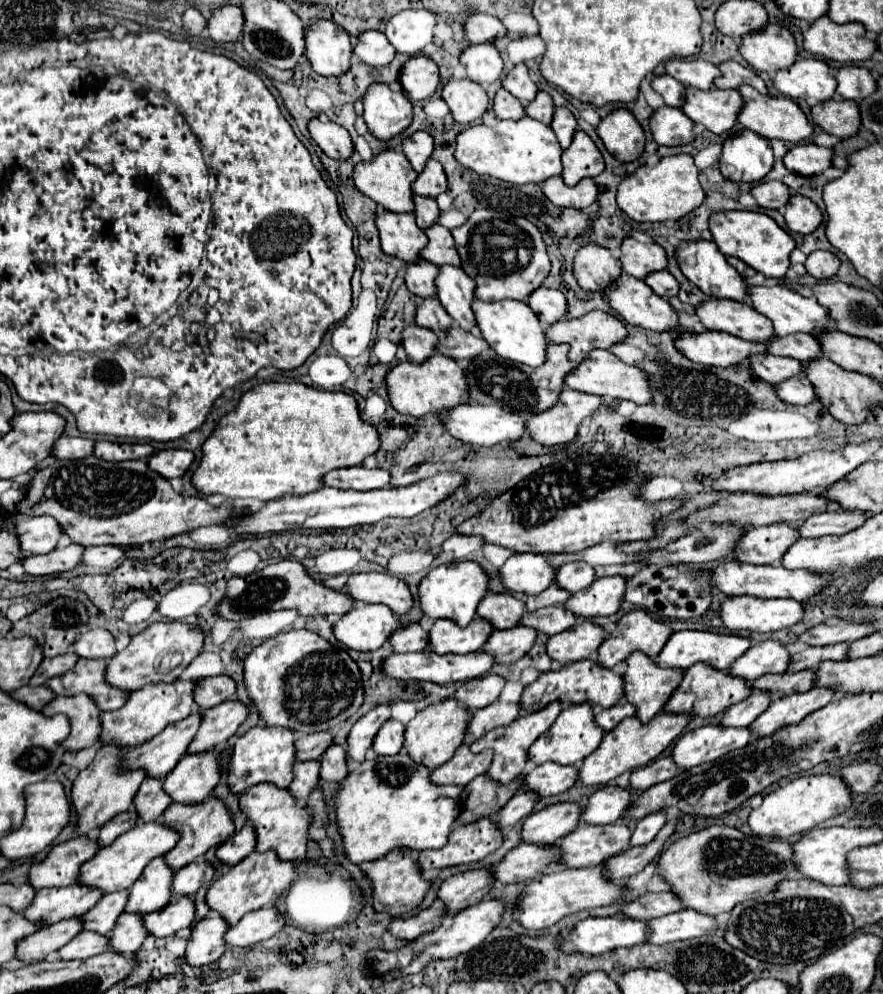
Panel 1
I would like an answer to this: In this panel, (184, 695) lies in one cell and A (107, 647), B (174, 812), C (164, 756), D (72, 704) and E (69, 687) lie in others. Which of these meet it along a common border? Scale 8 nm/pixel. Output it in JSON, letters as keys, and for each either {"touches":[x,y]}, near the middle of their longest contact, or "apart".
{"A":"apart","B":"apart","C":{"touches":[161,730]},"D":{"touches":[100,727]},"E":{"touches":[120,707]}}

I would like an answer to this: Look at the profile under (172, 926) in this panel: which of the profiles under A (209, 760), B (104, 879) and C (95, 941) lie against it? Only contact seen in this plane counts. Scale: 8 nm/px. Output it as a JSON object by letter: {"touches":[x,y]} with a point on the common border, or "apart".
{"A":"apart","B":"apart","C":"apart"}

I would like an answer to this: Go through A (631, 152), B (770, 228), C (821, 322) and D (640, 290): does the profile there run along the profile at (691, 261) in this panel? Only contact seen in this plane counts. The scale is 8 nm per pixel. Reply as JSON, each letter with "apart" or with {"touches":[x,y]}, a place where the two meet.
{"A":"apart","B":{"touches":[717,248]},"C":{"touches":[746,292]},"D":"apart"}

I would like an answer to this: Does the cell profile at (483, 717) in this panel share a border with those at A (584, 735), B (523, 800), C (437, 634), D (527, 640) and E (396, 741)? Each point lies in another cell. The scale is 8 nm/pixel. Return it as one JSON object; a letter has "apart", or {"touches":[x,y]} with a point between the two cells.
{"A":"apart","B":"apart","C":"apart","D":"apart","E":"apart"}

